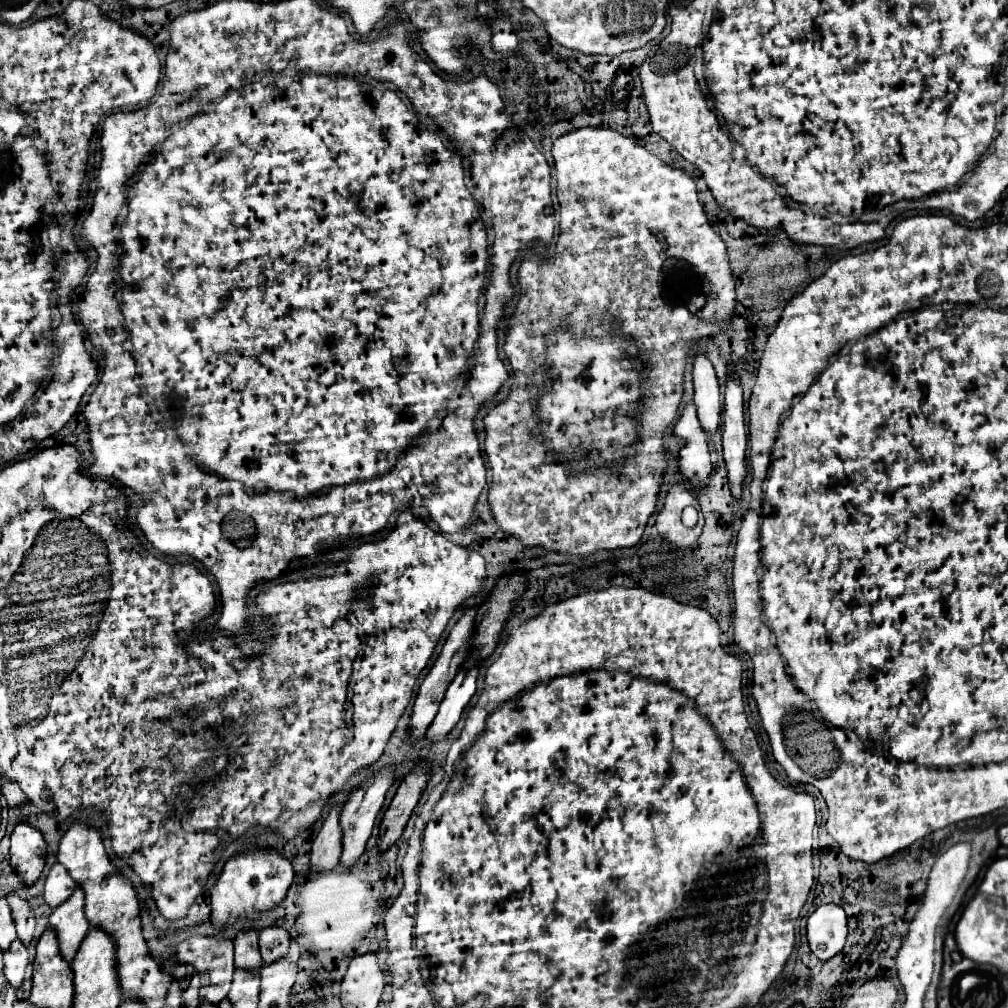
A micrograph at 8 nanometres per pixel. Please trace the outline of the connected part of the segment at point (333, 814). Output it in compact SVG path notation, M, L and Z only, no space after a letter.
M332 806L318 836L312 842L310 866L318 872L332 870L340 864L342 854L342 828L340 828L340 812L342 806Z

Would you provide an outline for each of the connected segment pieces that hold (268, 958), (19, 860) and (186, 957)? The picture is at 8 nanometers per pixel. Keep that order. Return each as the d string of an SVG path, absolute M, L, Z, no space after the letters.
M268 926L260 930L260 952L264 962L274 962L288 950L290 934L282 926Z
M18 822L10 840L10 864L24 884L32 884L46 864L44 836L28 822Z
M192 936L184 942L178 944L178 960L184 964L192 964L196 972L200 974L202 988L200 988L200 1000L206 1002L216 1002L220 1004L230 990L232 982L232 970L234 970L234 950L232 950L232 940L218 940L216 936Z

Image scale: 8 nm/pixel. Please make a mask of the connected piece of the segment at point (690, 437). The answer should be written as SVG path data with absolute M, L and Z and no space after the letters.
M688 402L684 406L682 416L674 426L674 434L684 440L684 446L680 448L680 462L678 462L682 474L692 484L704 484L712 472L712 462L708 454L706 432L698 422L694 402Z

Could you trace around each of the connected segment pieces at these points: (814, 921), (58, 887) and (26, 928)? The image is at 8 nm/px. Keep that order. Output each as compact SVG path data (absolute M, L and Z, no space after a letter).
M822 904L818 906L806 924L808 944L820 960L830 960L838 954L846 942L846 914L842 906Z
M54 864L50 868L50 874L44 882L44 900L50 908L60 906L76 888L76 882L70 878L70 874L64 870L62 864Z
M10 892L8 904L10 904L10 910L12 910L12 918L16 922L18 938L24 944L30 944L30 940L34 936L34 912L30 908L30 902L24 900L22 896L18 896L16 892Z

